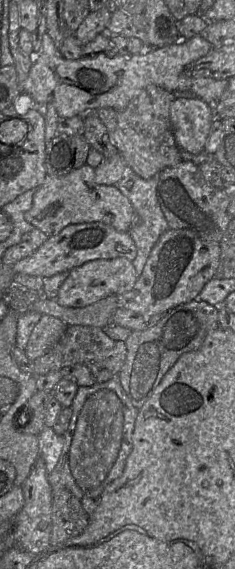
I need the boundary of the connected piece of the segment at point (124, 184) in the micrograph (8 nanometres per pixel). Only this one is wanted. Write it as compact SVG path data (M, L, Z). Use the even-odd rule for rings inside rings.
M128 171L116 184L129 199L137 214L137 223L128 232L137 248L137 255L132 263L138 276L142 273L153 247L169 229L157 199L158 182L159 175L143 179Z

